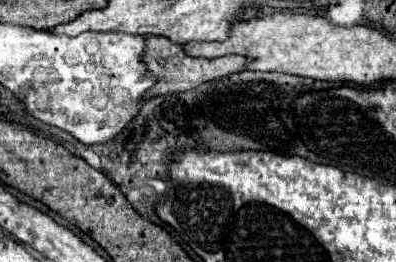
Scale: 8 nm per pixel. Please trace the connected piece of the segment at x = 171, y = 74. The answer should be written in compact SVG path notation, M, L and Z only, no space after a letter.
M149 41L149 43L147 43L145 63L147 63L149 71L159 77L159 81L155 83L155 87L153 87L147 95L163 95L163 93L189 91L189 89L199 87L201 83L207 83L207 81L213 81L213 79L221 79L221 77L227 77L227 75L231 75L231 73L245 71L247 65L251 63L251 59L247 59L247 57L243 57L243 55L225 55L225 57L215 57L215 59L191 57L191 55L185 53L185 45L183 45L183 43L173 43L173 41Z

